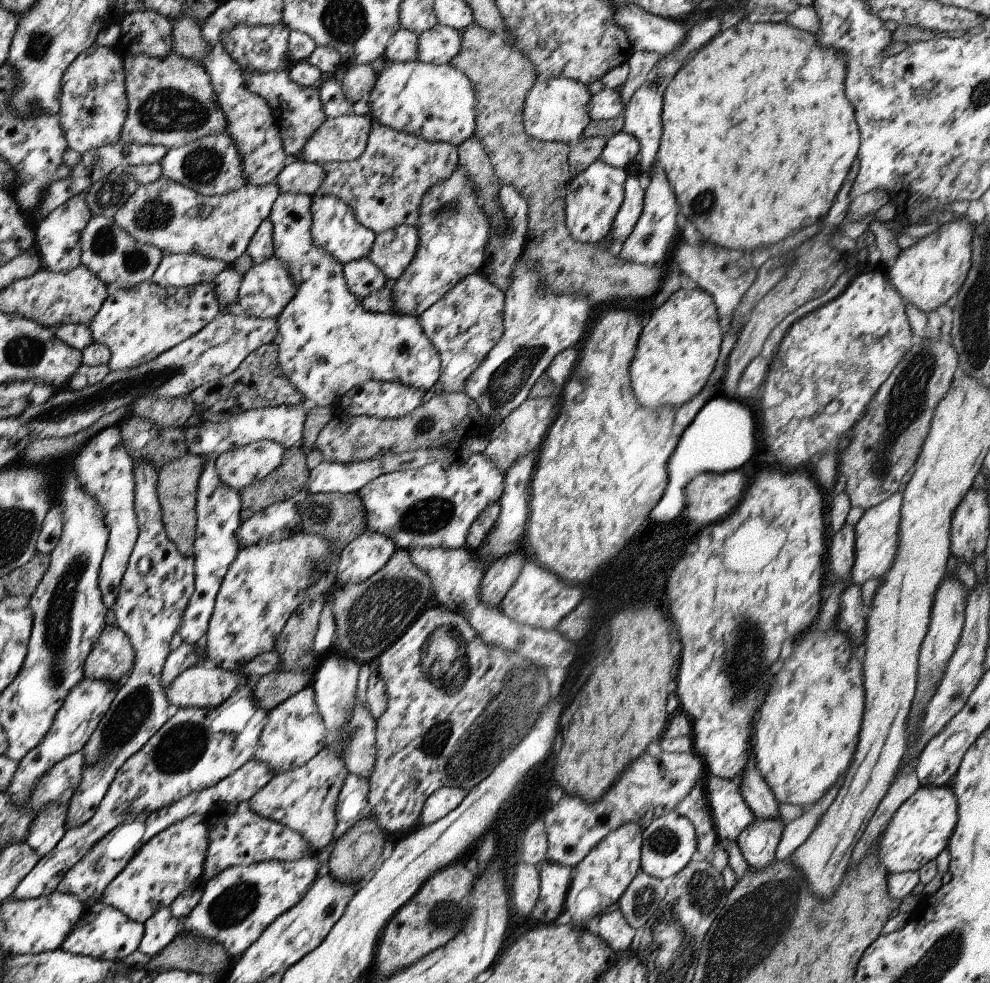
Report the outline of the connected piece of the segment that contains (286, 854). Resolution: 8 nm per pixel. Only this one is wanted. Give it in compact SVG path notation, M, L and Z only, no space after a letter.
M237 802L228 806L216 806L216 810L208 813L208 854L204 864L204 878L210 881L214 876L235 865L250 865L258 862L278 860L294 862L302 856L312 855L310 844L278 820L256 816L250 812L248 802Z

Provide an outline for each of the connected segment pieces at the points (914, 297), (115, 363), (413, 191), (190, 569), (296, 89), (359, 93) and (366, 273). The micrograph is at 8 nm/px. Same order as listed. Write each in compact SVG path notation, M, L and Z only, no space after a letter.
M964 215L942 224L936 232L920 238L914 246L902 249L894 266L886 272L902 300L928 314L938 310L959 292L972 266L972 234L974 224Z
M151 281L130 289L108 289L106 301L92 322L92 339L111 352L109 372L136 368L191 338L221 313L214 284L207 282L186 288L162 288Z
M373 122L371 132L368 138L366 150L360 154L360 157L354 161L345 162L328 162L322 164L322 168L326 170L326 178L324 184L320 184L320 188L316 190L314 196L336 196L342 202L346 202L352 212L354 218L365 228L372 230L375 236L382 234L388 230L397 228L401 225L409 225L416 227L418 218L420 218L420 204L422 204L422 196L438 182L448 180L448 176L452 176L452 172L456 170L458 164L458 147L446 142L429 142L406 131L397 132L378 122Z
M138 460L136 468L133 468L133 476L135 479L135 510L139 534L121 581L120 593L111 609L114 610L116 617L115 625L128 636L128 640L134 648L136 660L128 680L119 688L118 694L114 696L109 712L100 720L98 728L94 730L92 737L84 746L84 774L82 774L80 788L74 790L74 796L68 804L66 830L86 824L96 814L96 810L98 810L100 802L108 792L118 770L130 756L138 752L160 728L164 727L174 710L166 697L165 689L162 688L162 668L164 668L170 652L171 640L179 631L182 617L184 617L186 606L188 606L188 600L195 590L195 562L193 556L182 556L166 535L162 521L163 514L156 492L156 484L158 483L156 468L146 460Z
M243 70L243 72L248 90L258 94L268 102L279 132L284 132L281 140L286 155L290 158L298 156L302 152L304 144L312 138L312 134L327 120L322 102L320 102L319 89L304 88L300 84L296 84L294 80L288 78L288 70L280 70L280 72L248 72L248 70Z
M382 54L374 62L360 64L361 66L352 64L346 68L346 72L340 78L340 84L342 84L342 90L346 92L346 96L352 100L353 104L362 98L369 99L378 80L378 74L386 68L388 63L385 54Z
M368 257L344 265L343 276L349 292L360 301L372 292L382 290L388 281L380 268L377 268Z

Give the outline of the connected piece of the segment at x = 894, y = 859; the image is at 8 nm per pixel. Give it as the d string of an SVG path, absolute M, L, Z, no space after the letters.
M949 786L942 787L919 787L910 798L896 810L886 829L879 834L877 841L878 852L876 856L883 863L889 873L902 873L907 871L920 871L924 864L930 860L936 860L938 855L949 844L950 835L957 826L957 799Z

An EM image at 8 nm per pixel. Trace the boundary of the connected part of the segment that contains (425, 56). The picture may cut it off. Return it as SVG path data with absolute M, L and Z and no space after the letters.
M438 23L417 38L418 61L424 63L450 64L461 50L462 32Z

